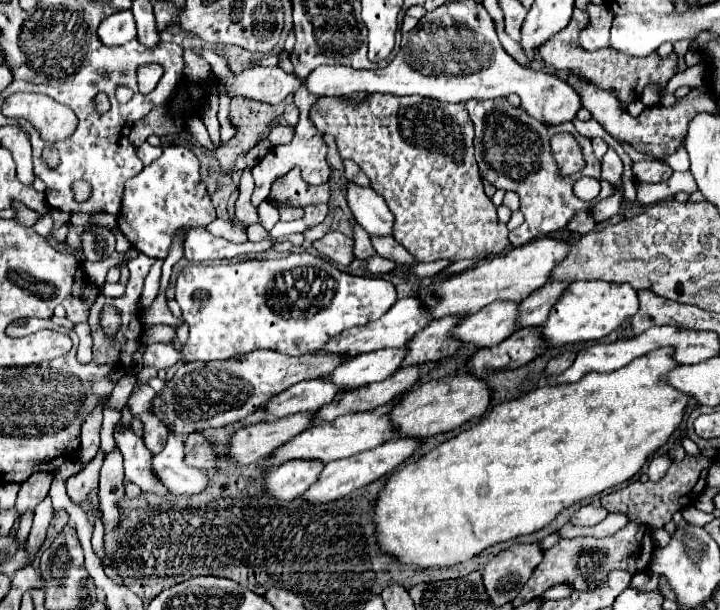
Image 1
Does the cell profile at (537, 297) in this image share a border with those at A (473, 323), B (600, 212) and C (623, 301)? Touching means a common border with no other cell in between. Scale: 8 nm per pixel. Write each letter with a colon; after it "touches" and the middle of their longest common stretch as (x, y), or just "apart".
A: touches (517, 315)
B: apart
C: touches (554, 305)

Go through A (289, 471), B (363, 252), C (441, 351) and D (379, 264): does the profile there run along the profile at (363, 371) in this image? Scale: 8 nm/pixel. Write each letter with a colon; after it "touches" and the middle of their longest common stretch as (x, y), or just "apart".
A: apart
B: apart
C: touches (404, 357)
D: apart

